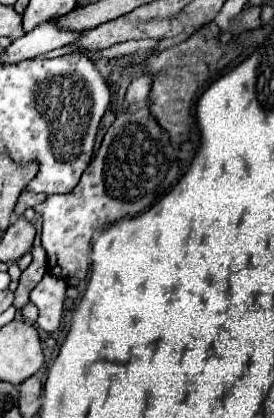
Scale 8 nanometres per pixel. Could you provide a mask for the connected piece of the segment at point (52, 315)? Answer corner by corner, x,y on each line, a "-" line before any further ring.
46,273
42,281
32,289
30,301
38,307
38,327
52,333
60,327
62,317
62,305
66,299
66,281
60,277
54,277
52,273

